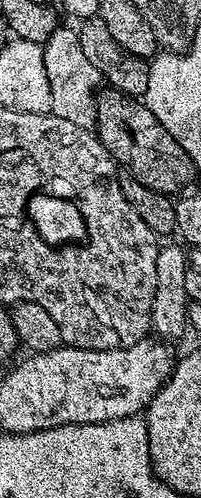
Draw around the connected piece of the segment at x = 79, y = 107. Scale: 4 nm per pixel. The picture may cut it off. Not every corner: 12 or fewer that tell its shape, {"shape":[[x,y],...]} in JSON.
{"shape":[[77,29],[42,46],[50,113],[90,130],[104,79]]}

